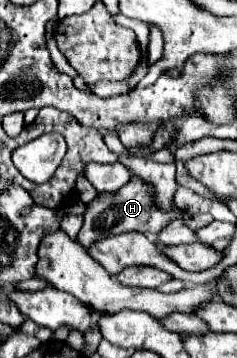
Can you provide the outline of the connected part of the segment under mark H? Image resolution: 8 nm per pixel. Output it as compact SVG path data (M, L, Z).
M131 178L131 182L127 182L119 192L103 192L103 194L99 194L93 202L87 204L87 210L85 209L85 204L78 197L70 204L66 203L63 206L65 213L82 215L85 212L83 214L85 222L83 222L83 228L79 230L79 236L77 236L77 240L85 248L91 248L91 244L95 240L101 240L103 236L123 234L123 232L143 232L143 234L149 232L151 236L157 236L171 220L179 218L179 216L163 214L161 210L157 210L155 202L153 202L153 196L151 196L151 186L143 184L137 178Z

